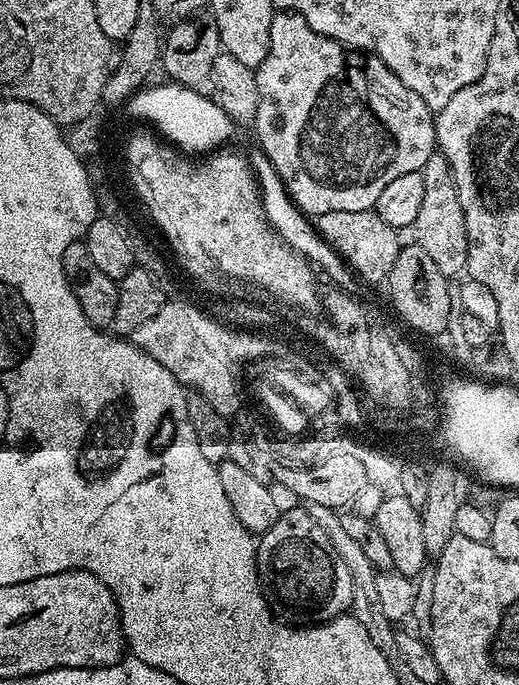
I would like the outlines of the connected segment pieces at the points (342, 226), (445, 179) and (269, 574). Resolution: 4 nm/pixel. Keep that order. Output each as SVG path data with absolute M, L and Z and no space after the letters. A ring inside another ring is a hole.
M330 210L326 214L315 217L316 233L335 250L345 264L361 281L368 284L383 285L390 274L390 266L394 266L394 258L398 258L401 248L398 246L397 233L391 228L375 210Z
M439 154L433 156L426 162L426 166L419 171L422 178L422 206L418 210L418 218L414 218L412 227L419 233L416 245L434 261L434 266L449 278L455 278L459 272L463 273L468 266L468 239L466 238L466 220L462 214L462 204L458 202L458 190L454 186L454 178L446 158Z
M303 507L281 511L279 518L259 537L256 546L256 573L260 579L263 599L277 617L293 626L325 624L335 616L343 616L352 604L352 572L340 556L327 552L322 545L328 536L320 529L320 524Z

